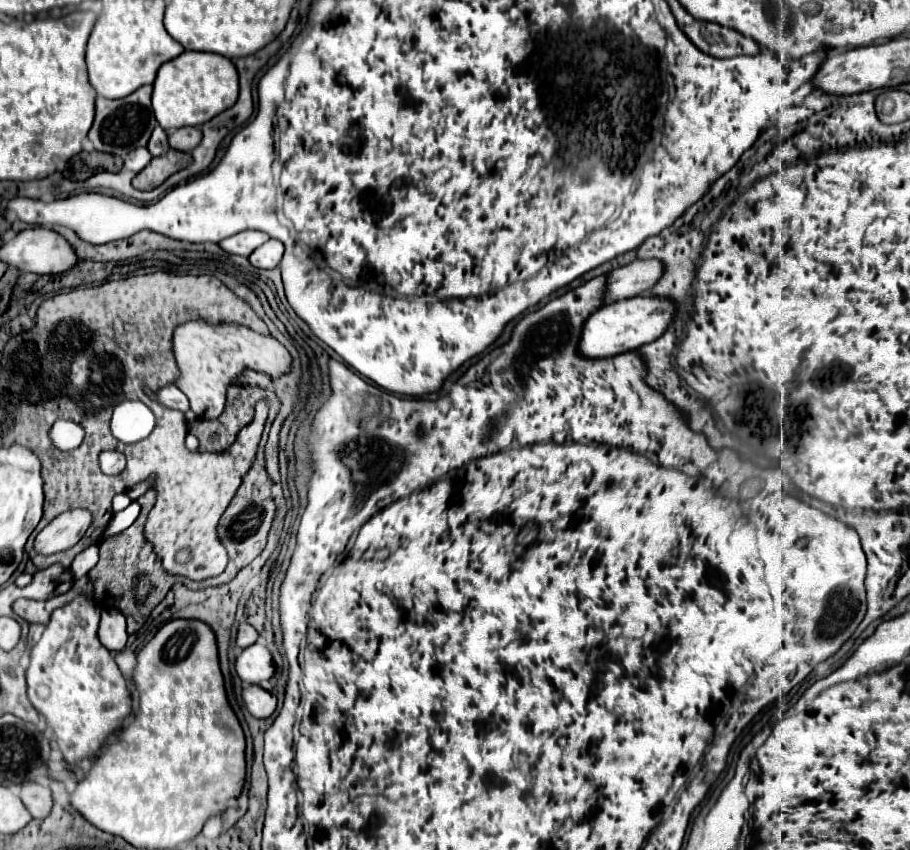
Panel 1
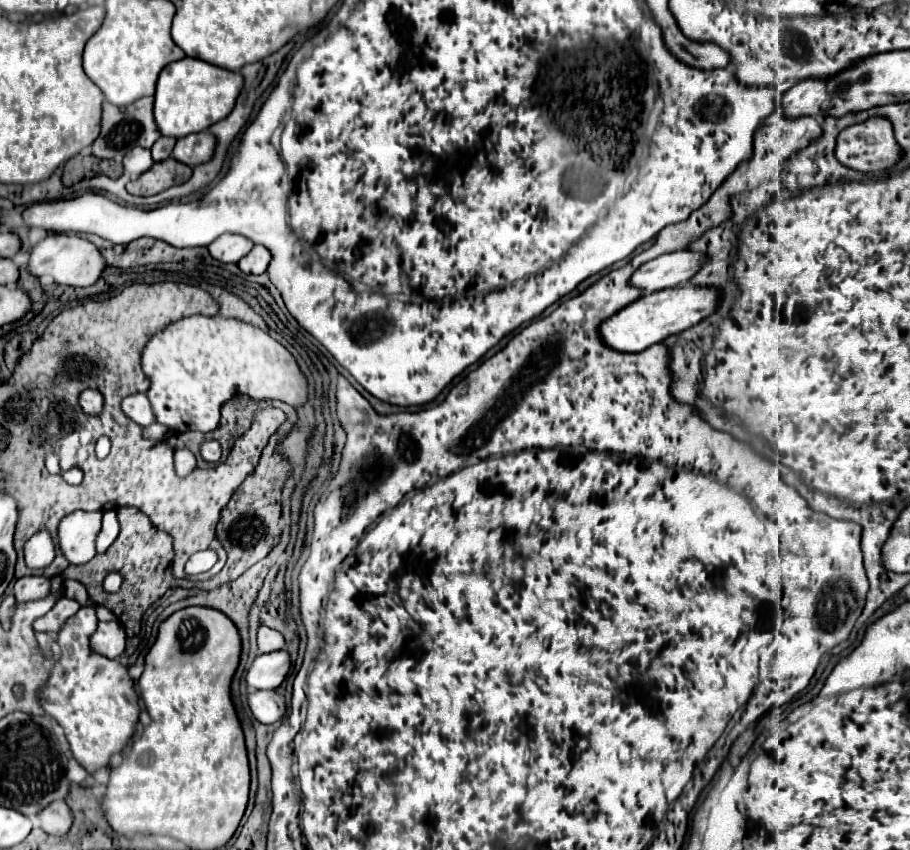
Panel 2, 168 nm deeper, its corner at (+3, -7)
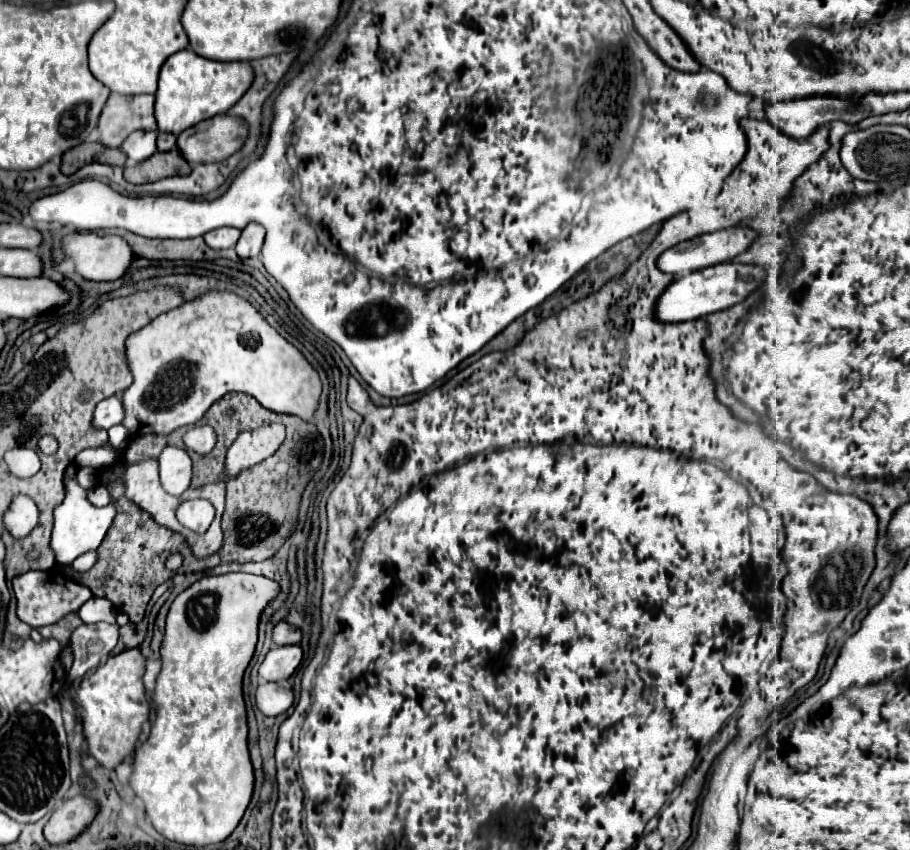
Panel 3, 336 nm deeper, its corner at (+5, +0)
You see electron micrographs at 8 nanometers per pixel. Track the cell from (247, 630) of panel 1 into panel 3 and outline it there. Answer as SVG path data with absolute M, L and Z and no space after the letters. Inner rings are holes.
M280 622L274 628L274 644L278 646L286 646L286 644L300 644L302 640L302 630L294 624L288 622Z

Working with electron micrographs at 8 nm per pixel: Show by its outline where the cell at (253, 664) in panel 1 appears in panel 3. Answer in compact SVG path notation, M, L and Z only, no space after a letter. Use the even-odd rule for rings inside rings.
M276 646L266 654L260 666L260 678L268 682L288 680L300 666L300 662L302 662L300 646Z

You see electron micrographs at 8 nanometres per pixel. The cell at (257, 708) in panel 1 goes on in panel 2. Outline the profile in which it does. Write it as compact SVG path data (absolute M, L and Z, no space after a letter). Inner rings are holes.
M252 691L248 695L248 707L260 723L276 723L284 717L284 699L274 691Z

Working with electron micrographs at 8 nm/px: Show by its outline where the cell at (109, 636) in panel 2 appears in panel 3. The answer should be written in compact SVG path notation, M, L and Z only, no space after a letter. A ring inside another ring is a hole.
M106 622L80 624L70 638L70 646L74 652L74 664L68 672L70 680L78 680L90 668L98 666L100 660L112 652L116 642L118 642L118 626Z

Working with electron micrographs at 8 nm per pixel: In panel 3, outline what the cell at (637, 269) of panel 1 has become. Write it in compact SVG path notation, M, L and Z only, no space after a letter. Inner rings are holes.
M736 226L736 228L726 228L720 232L710 232L710 234L702 234L696 236L692 240L680 242L676 246L672 246L670 250L666 250L660 258L658 258L658 268L674 274L674 276L682 276L682 274L690 274L696 272L700 268L708 268L714 264L722 264L728 262L730 258L736 258L740 252L744 252L746 248L750 248L750 244L758 238L758 232L748 228L748 226Z

